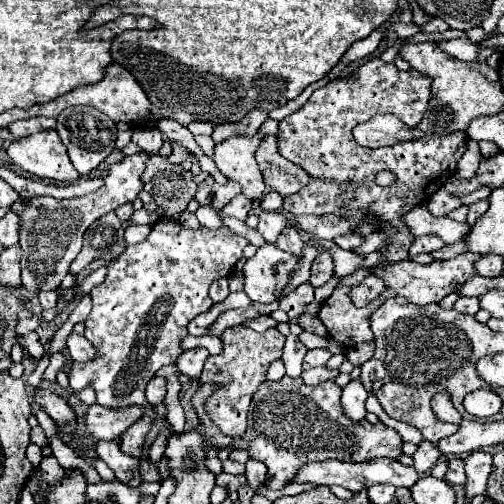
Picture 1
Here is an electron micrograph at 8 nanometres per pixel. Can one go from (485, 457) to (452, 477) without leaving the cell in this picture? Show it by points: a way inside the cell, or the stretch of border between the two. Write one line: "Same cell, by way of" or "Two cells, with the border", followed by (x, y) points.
Two cells, with the border (464, 456), (465, 472), (467, 473), (467, 484), (465, 484), (465, 487)

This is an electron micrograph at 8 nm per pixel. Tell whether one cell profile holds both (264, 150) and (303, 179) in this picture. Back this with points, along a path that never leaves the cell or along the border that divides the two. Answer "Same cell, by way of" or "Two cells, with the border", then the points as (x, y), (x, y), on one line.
Same cell, by way of (285, 166)

